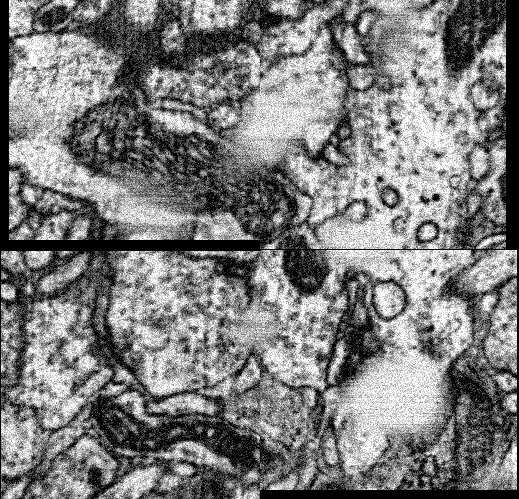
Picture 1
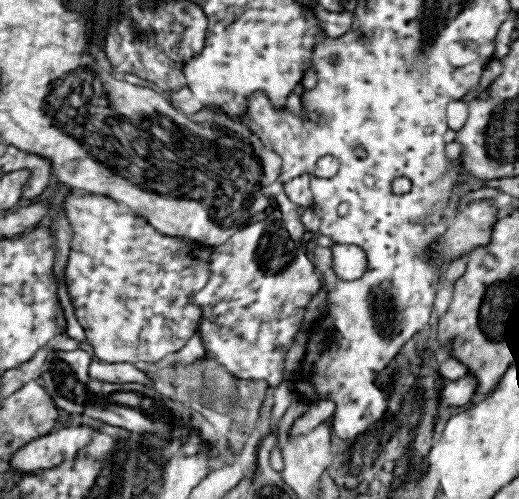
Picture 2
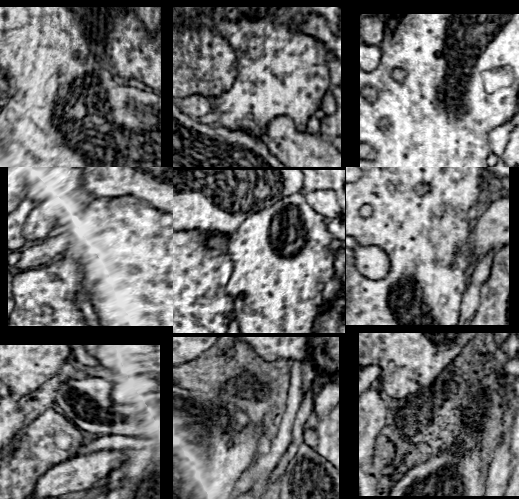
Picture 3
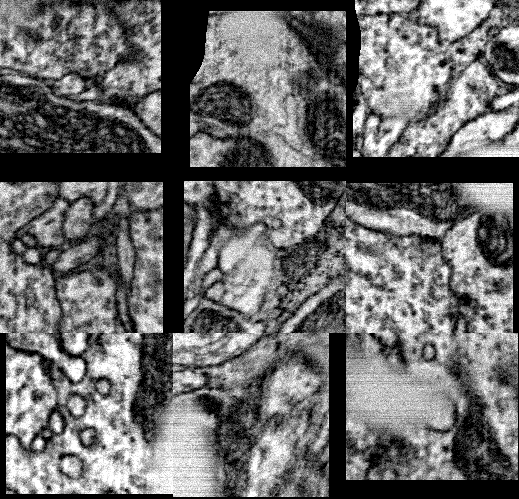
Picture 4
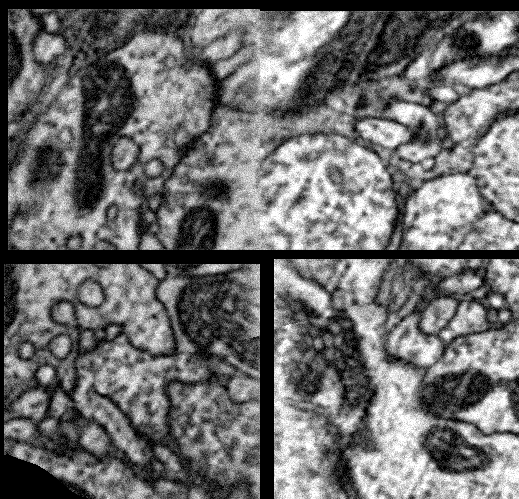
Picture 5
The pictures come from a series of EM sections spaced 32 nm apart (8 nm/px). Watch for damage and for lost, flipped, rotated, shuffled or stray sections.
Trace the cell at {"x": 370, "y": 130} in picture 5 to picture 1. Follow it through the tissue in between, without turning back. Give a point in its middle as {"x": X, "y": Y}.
{"x": 180, "y": 405}

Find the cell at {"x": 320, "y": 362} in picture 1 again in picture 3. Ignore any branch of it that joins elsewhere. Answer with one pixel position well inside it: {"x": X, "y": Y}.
{"x": 282, "y": 265}

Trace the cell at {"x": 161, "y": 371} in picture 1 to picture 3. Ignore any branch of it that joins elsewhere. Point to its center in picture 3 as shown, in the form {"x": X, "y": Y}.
{"x": 162, "y": 290}

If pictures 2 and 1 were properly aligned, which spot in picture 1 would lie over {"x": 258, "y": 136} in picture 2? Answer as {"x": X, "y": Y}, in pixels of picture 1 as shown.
{"x": 290, "y": 178}

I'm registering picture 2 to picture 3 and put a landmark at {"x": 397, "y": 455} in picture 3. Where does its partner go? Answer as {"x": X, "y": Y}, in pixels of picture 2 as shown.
{"x": 339, "y": 495}

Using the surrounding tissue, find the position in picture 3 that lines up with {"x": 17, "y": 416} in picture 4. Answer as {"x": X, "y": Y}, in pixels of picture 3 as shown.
{"x": 291, "y": 97}

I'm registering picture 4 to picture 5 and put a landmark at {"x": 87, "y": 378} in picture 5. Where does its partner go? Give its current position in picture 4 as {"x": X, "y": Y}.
{"x": 38, "y": 384}

